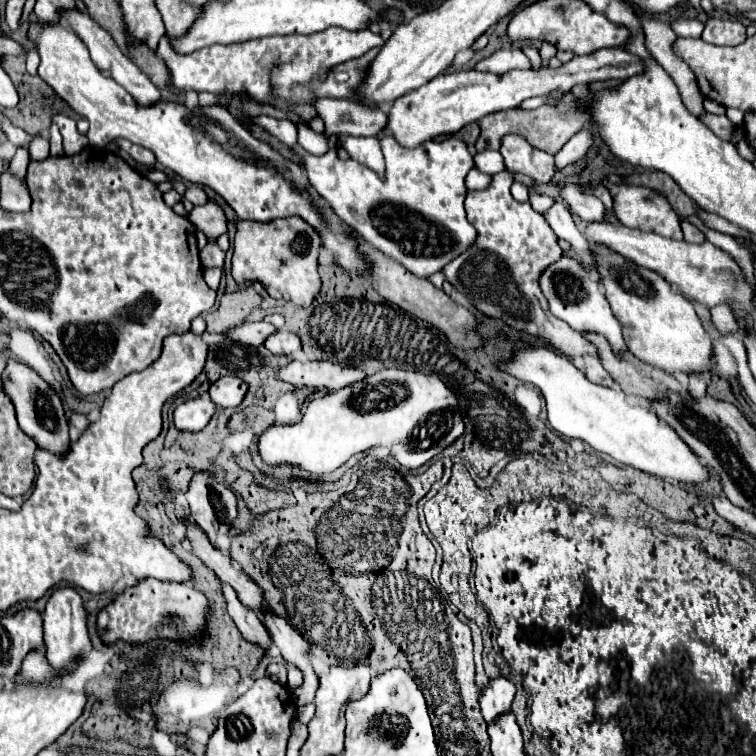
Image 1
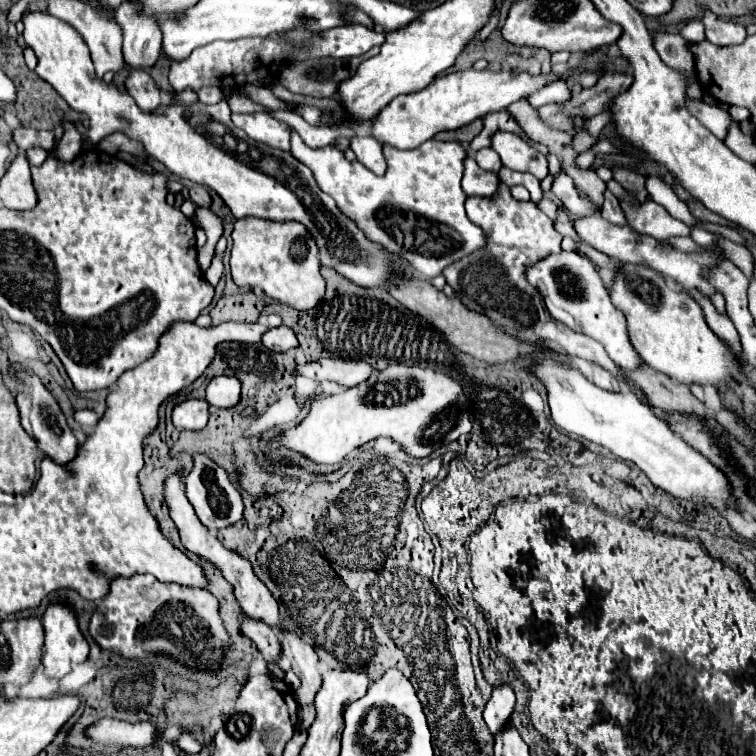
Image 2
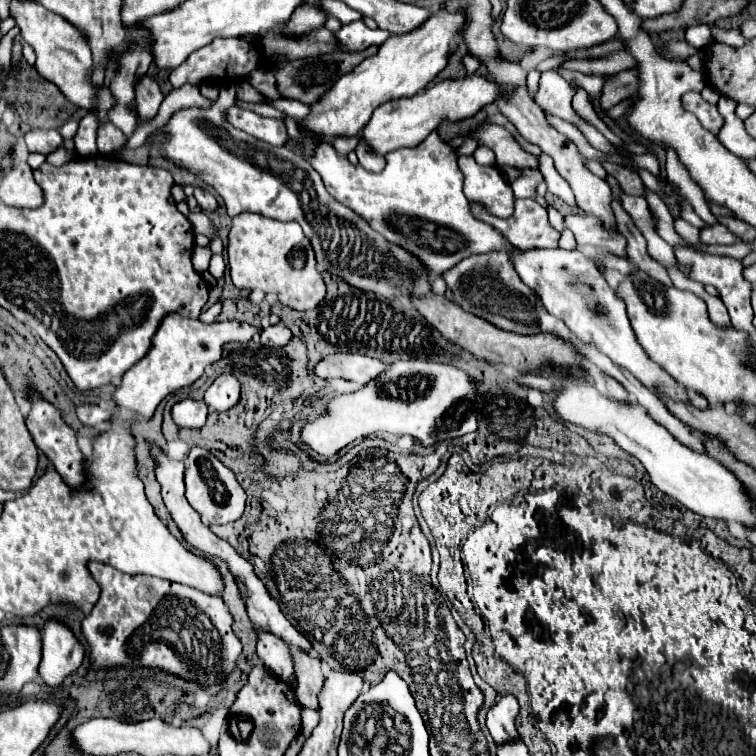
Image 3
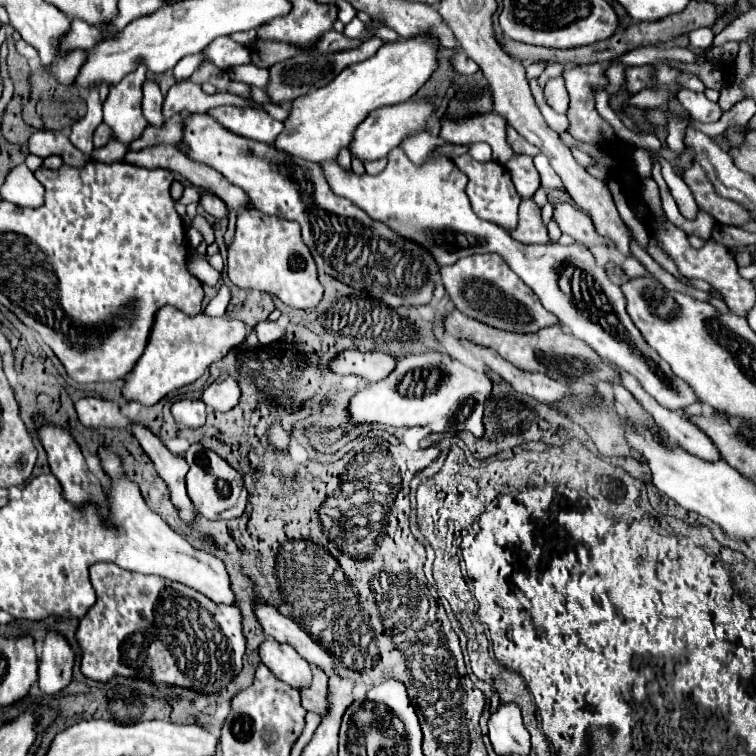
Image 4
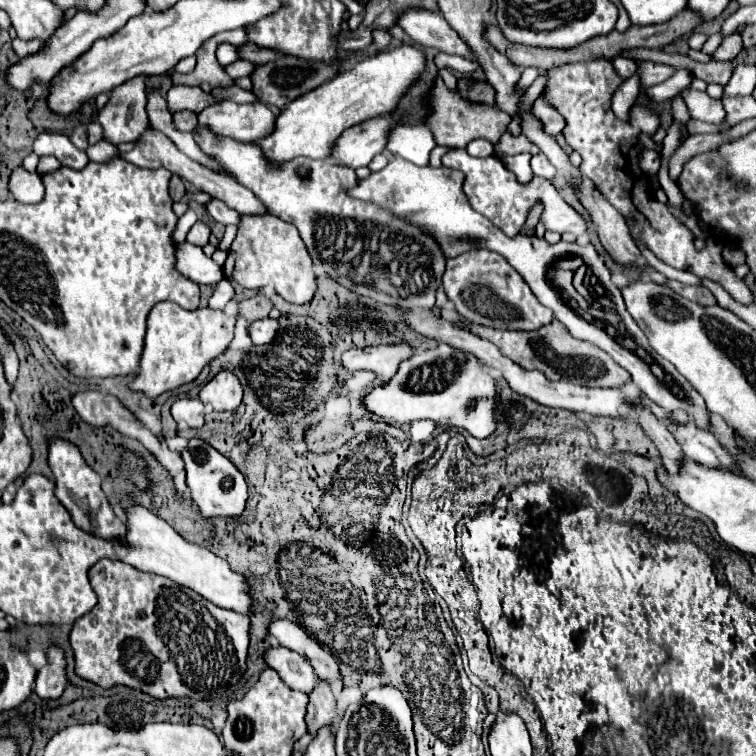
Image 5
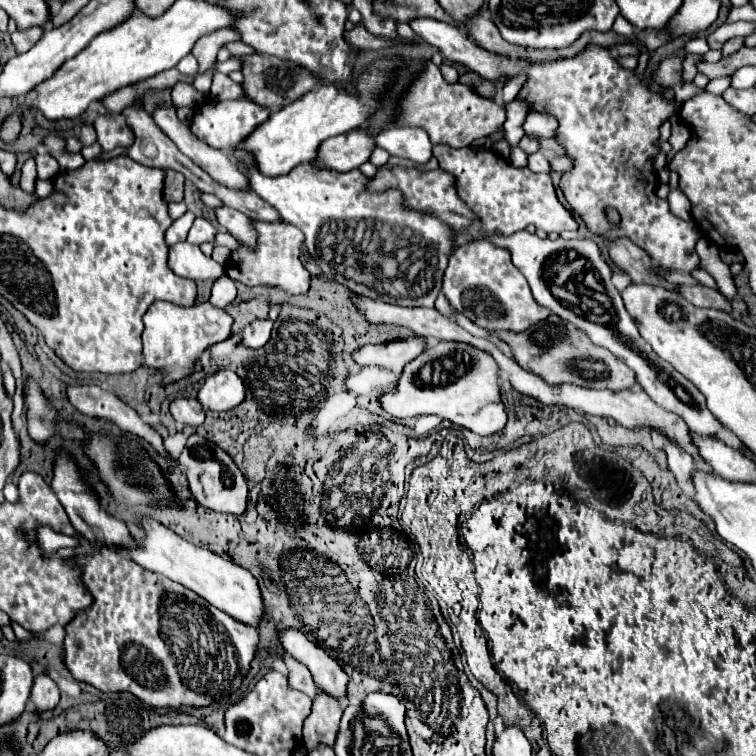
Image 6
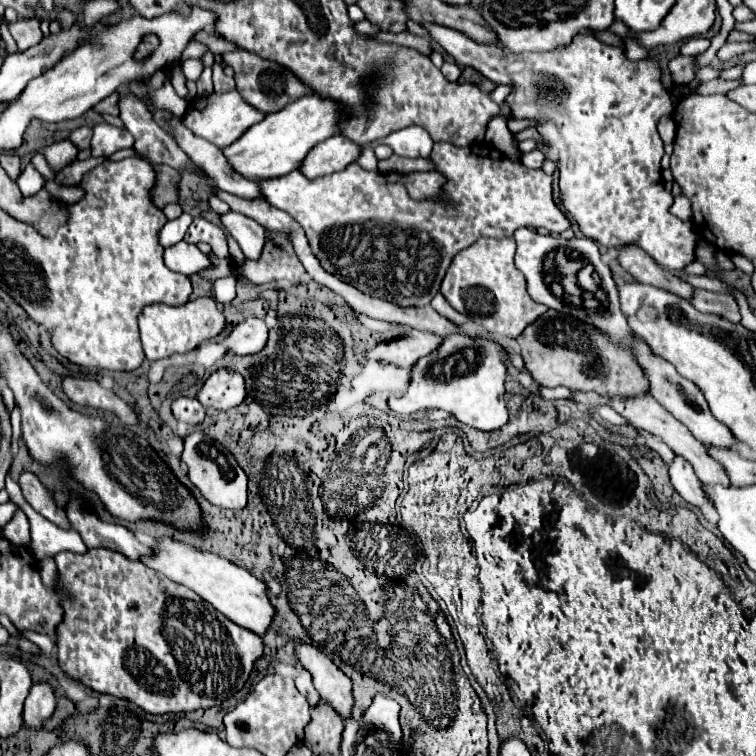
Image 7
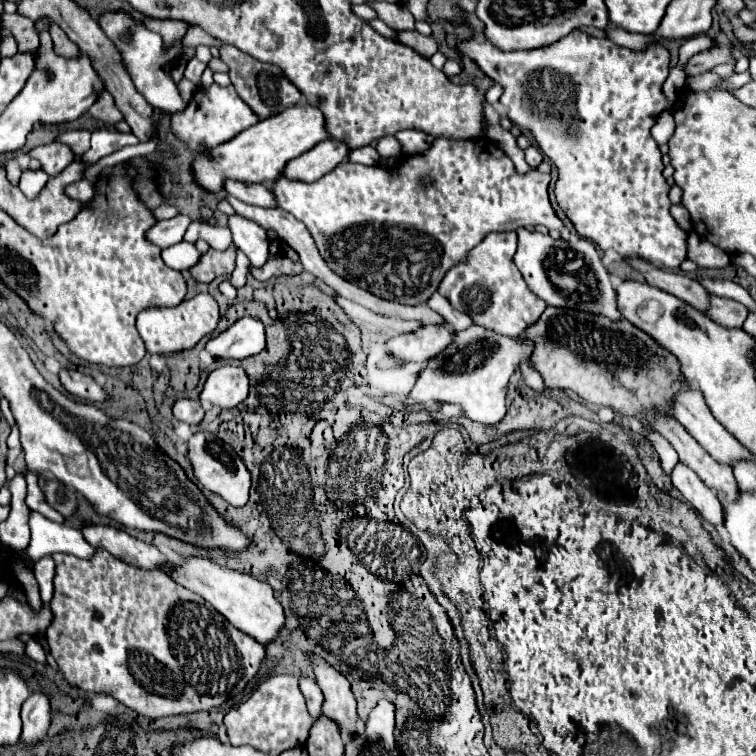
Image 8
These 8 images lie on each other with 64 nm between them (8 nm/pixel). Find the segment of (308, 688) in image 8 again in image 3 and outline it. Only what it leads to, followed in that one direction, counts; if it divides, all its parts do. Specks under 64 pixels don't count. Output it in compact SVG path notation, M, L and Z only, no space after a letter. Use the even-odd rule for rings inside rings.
M256 628L258 636L258 656L264 660L266 670L272 672L272 676L278 676L280 680L288 682L292 672L292 656L288 656L288 644L280 640L276 634L270 634L262 628Z

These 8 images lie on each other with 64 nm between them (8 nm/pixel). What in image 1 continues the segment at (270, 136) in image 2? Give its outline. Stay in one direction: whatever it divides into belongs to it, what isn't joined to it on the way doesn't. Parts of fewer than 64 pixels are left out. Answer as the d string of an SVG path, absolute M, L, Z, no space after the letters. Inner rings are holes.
M258 116L260 124L264 124L264 128L268 128L268 132L272 132L272 136L276 136L278 140L282 140L288 146L294 146L298 140L298 128L294 122L290 120L278 120L272 116Z

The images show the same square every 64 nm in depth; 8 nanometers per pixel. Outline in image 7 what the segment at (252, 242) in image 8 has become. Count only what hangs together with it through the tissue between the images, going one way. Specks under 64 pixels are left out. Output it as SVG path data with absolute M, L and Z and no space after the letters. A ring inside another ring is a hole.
M226 212L220 216L222 220L222 226L228 234L234 236L234 240L240 244L242 252L246 258L256 258L260 256L262 252L262 246L264 246L264 228L254 222L252 218L244 216L244 214L238 214L238 212Z

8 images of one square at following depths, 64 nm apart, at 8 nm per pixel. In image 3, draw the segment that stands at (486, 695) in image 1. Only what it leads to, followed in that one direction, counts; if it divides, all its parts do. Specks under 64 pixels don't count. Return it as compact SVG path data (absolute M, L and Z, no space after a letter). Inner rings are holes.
M512 694L498 696L494 706L486 714L486 726L496 744L500 744L500 740L512 740L512 736L520 738L514 726L516 716L518 716L518 700Z

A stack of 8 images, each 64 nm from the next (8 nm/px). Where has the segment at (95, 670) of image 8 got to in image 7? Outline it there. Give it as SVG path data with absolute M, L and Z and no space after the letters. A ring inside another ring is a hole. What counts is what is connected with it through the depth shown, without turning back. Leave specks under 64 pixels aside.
M94 548L88 550L84 554L74 554L74 552L60 552L54 556L56 564L58 564L58 572L60 572L60 582L64 584L64 588L72 594L72 600L62 602L64 608L64 620L58 626L58 662L60 668L74 680L82 682L84 686L96 690L96 692L104 692L104 694L112 694L118 698L126 698L134 704L138 704L140 708L144 708L150 714L170 714L170 712L192 712L198 708L210 708L210 706L218 706L222 704L226 698L230 698L232 694L236 694L244 682L248 680L254 662L262 656L262 638L254 632L248 632L246 628L234 624L232 620L228 620L222 612L218 612L212 604L208 604L206 600L202 600L196 592L192 592L186 586L180 586L176 582L172 582L170 578L162 576L160 572L152 572L148 566L144 566L138 560L128 560L124 554L108 550L108 548Z

